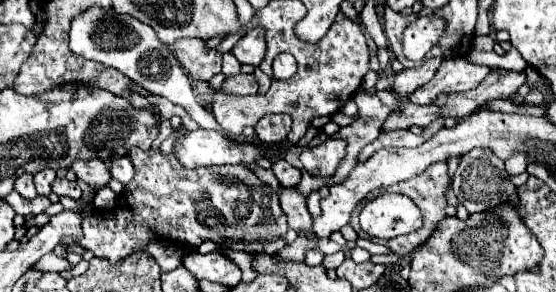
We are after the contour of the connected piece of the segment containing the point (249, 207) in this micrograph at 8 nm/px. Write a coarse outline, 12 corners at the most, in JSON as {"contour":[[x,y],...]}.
{"contour":[[131,150],[135,178],[75,244],[119,262],[155,238],[273,254],[287,222],[245,166]]}

